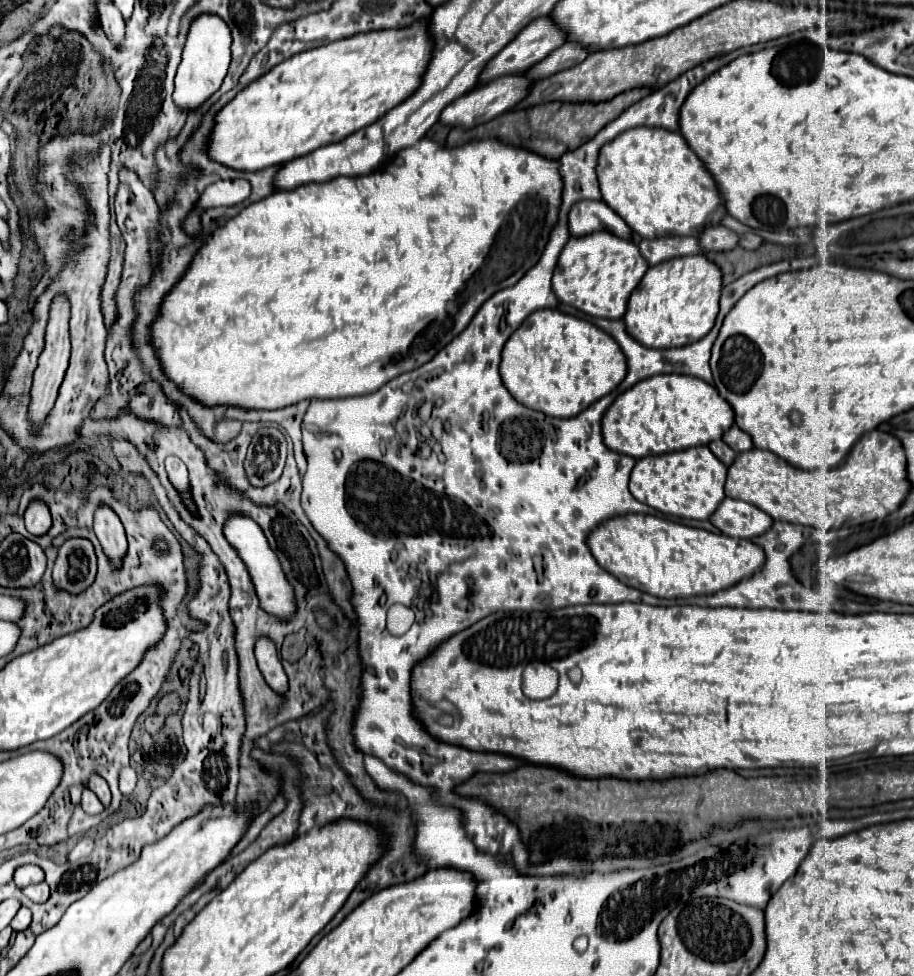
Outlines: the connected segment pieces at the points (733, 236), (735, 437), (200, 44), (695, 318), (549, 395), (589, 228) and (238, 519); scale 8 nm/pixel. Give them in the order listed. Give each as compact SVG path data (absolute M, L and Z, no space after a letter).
M723 225L705 229L701 233L701 247L703 251L731 251L739 243L739 235Z
M737 425L723 435L723 441L725 441L733 451L737 451L737 453L743 453L743 451L753 449L751 437L749 437L745 431L741 431Z
M201 15L193 21L183 49L183 61L175 75L173 101L181 111L199 109L221 87L227 67L231 63L229 47L231 47L231 33L223 19L219 19L217 15Z
M687 255L653 265L629 297L627 313L623 317L627 333L653 349L671 349L695 343L715 325L721 287L721 271L705 255Z
M539 309L531 313L527 321L515 331L515 335L509 337L501 357L503 359L499 371L509 393L519 403L549 417L575 417L579 411L585 411L597 399L615 391L627 375L627 359L611 335L607 335L589 321L565 315L557 309Z
M579 201L569 213L571 235L589 235L593 231L609 231L621 239L631 239L627 223L605 201Z
M233 511L227 517L227 521L223 523L223 535L231 543L231 547L239 553L241 561L245 563L249 577L253 579L253 587L255 587L261 609L267 611L269 615L277 617L277 619L289 619L297 611L295 591L293 591L293 585L289 583L289 579L285 577L281 561L279 561L277 553L271 549L271 545L265 537L263 529L259 527L259 523L241 511Z

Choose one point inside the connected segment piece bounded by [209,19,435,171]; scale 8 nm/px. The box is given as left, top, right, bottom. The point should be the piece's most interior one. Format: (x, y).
(321, 96)

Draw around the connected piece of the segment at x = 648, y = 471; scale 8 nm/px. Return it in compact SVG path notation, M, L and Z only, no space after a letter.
M693 447L677 453L639 459L631 471L629 491L637 501L665 515L683 519L709 519L717 505L725 499L725 477L727 467L707 447Z

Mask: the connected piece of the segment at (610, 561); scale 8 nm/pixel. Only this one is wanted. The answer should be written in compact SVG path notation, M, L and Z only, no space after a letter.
M653 515L613 517L589 533L587 545L597 563L621 583L665 599L713 595L753 577L765 563L763 549L753 541L709 533Z

